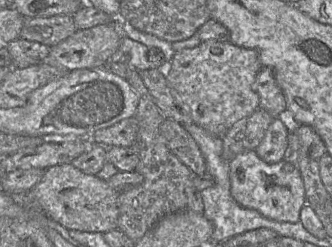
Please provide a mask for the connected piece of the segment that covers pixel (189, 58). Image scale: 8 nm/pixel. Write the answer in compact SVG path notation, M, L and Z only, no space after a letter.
M204 41L194 48L175 52L166 67L166 79L170 88L185 105L185 110L190 114L193 123L213 135L224 137L237 121L260 108L255 80L261 69L259 54L254 49L236 46L230 41Z

